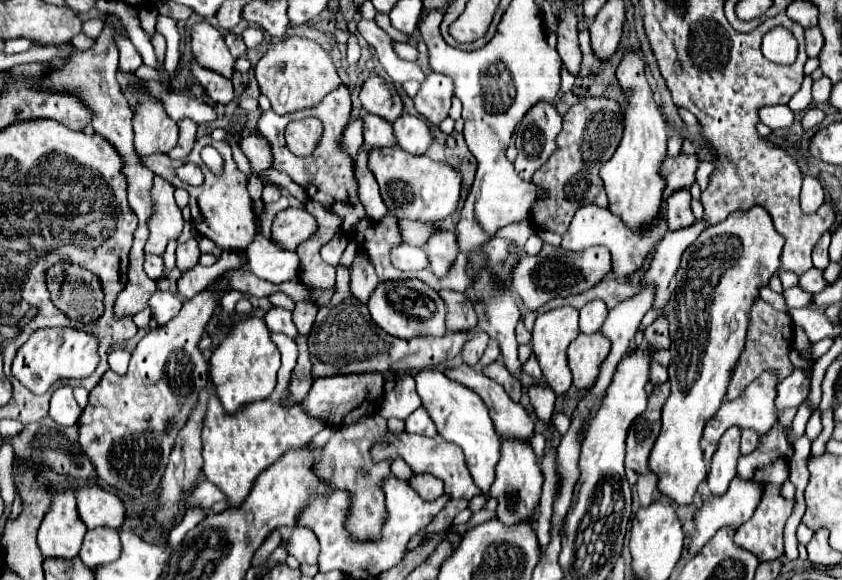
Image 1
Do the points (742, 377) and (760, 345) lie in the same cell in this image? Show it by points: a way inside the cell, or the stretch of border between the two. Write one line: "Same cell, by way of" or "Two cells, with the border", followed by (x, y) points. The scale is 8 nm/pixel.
Same cell, by way of (740, 373)

